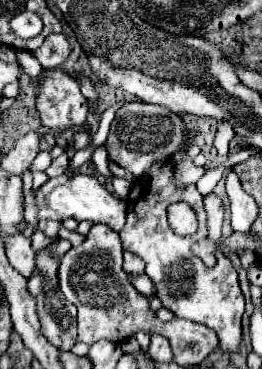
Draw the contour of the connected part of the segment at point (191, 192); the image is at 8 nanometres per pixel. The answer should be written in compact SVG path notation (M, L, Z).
M163 161L153 165L141 183L135 181L127 199L127 223L119 231L121 243L127 251L139 255L145 261L145 273L153 281L155 297L163 303L165 309L169 309L175 317L207 325L217 333L219 347L223 351L237 351L241 343L241 317L245 311L245 299L237 283L237 271L225 257L221 257L215 267L205 267L203 261L193 255L191 239L179 237L169 229L167 207L175 201L187 201L197 213L201 229L199 235L207 235L201 193L195 185L189 185L187 189L177 189L171 183L171 175L173 165L169 161Z

